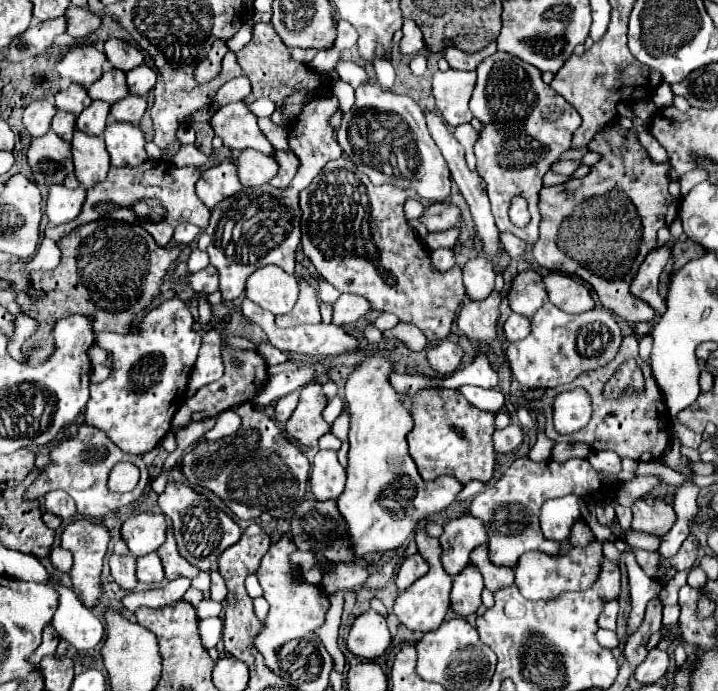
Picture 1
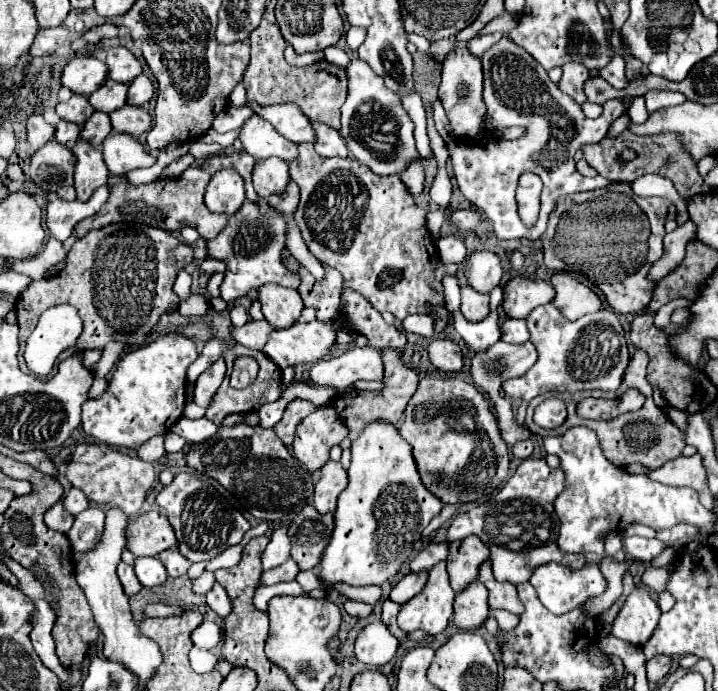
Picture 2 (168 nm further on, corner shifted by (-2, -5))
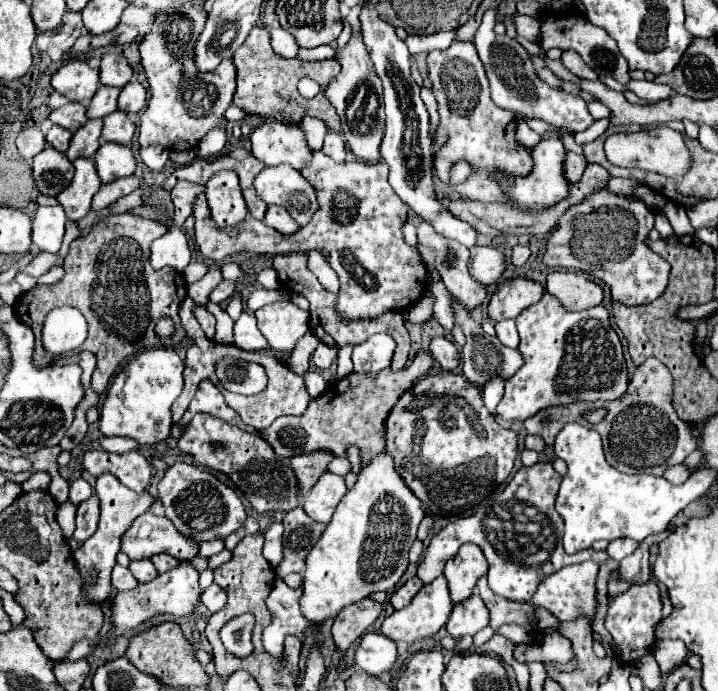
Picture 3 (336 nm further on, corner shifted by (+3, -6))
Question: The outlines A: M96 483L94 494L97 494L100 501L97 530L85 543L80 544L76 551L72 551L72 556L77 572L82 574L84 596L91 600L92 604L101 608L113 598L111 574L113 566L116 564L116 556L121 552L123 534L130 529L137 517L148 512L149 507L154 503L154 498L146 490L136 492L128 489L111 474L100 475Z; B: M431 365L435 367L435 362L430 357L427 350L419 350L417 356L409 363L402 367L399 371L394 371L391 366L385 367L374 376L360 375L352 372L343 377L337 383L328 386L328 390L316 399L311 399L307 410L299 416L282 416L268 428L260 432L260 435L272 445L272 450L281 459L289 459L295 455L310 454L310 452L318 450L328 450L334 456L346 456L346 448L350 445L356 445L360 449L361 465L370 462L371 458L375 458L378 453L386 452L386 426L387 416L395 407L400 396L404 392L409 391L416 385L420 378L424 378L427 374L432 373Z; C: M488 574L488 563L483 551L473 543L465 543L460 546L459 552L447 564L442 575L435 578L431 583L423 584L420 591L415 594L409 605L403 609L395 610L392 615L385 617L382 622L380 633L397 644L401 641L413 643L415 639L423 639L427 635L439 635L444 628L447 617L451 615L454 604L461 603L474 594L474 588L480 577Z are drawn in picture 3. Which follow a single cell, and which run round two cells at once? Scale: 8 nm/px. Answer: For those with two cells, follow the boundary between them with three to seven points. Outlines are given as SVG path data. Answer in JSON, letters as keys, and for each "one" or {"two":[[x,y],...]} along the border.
{"A":"one","B":"one","C":{"two":[[442,574],[447,581],[449,597],[454,603]]}}

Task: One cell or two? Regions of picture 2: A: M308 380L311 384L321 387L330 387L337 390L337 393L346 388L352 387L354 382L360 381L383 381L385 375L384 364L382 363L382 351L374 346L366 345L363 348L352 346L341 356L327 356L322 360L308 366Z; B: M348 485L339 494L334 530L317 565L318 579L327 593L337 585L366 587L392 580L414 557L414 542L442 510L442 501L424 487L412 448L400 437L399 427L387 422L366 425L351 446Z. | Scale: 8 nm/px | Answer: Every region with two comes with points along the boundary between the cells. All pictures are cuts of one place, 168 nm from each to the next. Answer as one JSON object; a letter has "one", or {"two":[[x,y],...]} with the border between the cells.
{"A":"one","B":"one"}

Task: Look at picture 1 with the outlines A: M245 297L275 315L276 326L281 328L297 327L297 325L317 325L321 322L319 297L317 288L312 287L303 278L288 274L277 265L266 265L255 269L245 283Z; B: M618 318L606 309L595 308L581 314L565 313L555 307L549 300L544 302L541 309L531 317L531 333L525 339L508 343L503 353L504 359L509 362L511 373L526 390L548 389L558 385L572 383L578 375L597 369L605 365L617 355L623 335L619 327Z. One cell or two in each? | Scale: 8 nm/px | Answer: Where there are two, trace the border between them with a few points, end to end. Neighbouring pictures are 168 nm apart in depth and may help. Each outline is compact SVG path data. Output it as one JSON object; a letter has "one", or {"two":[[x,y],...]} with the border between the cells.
{"A":{"two":[[297,279],[298,294],[293,306],[288,312],[276,316]]},"B":"one"}

